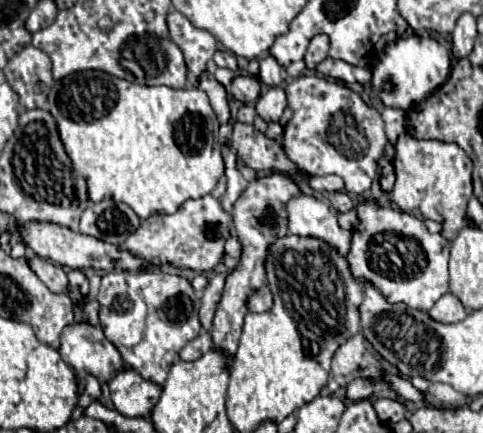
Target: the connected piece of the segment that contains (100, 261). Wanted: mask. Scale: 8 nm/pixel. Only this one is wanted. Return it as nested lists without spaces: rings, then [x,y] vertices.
[[[31,221],[31,223],[19,225],[17,231],[19,231],[19,237],[21,237],[21,243],[29,251],[37,253],[41,259],[57,261],[63,267],[71,267],[71,269],[89,269],[89,267],[93,267],[93,269],[103,269],[103,271],[111,271],[113,267],[119,267],[119,269],[127,269],[127,271],[137,271],[143,265],[141,259],[133,257],[127,251],[117,251],[115,245],[103,243],[103,241],[99,241],[95,237],[89,237],[89,235],[75,233],[69,227],[61,227],[61,225],[55,225],[55,223]]]

